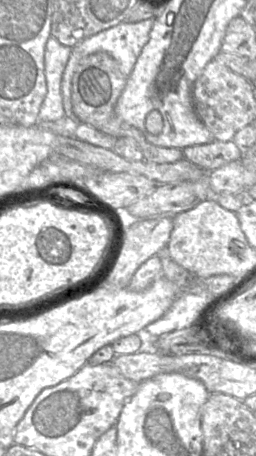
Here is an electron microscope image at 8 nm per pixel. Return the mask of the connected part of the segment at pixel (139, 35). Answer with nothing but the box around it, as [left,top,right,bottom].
[61,18,155,122]

